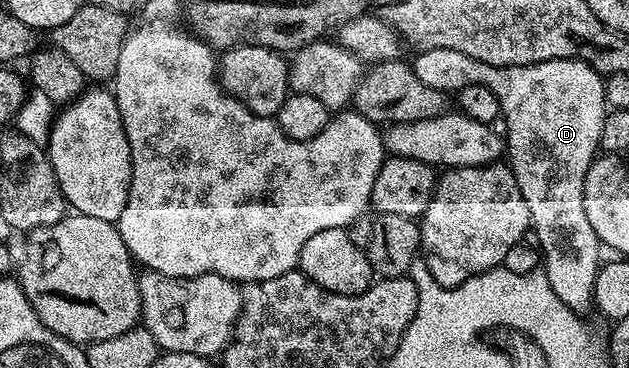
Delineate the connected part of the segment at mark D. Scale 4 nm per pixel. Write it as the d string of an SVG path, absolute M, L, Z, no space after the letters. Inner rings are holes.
M428 49L418 51L415 56L412 59L414 72L426 87L443 93L456 93L464 85L475 83L496 93L501 118L506 118L504 155L507 160L510 158L510 171L516 177L516 185L520 185L520 193L524 193L524 201L528 201L531 228L540 237L541 270L546 272L546 280L559 303L568 305L568 309L573 311L585 312L585 307L591 306L594 297L600 262L596 229L592 229L588 213L584 213L584 181L599 154L598 138L608 110L604 76L582 59L553 59L523 67L493 67L468 57L468 53L460 53L460 49Z

